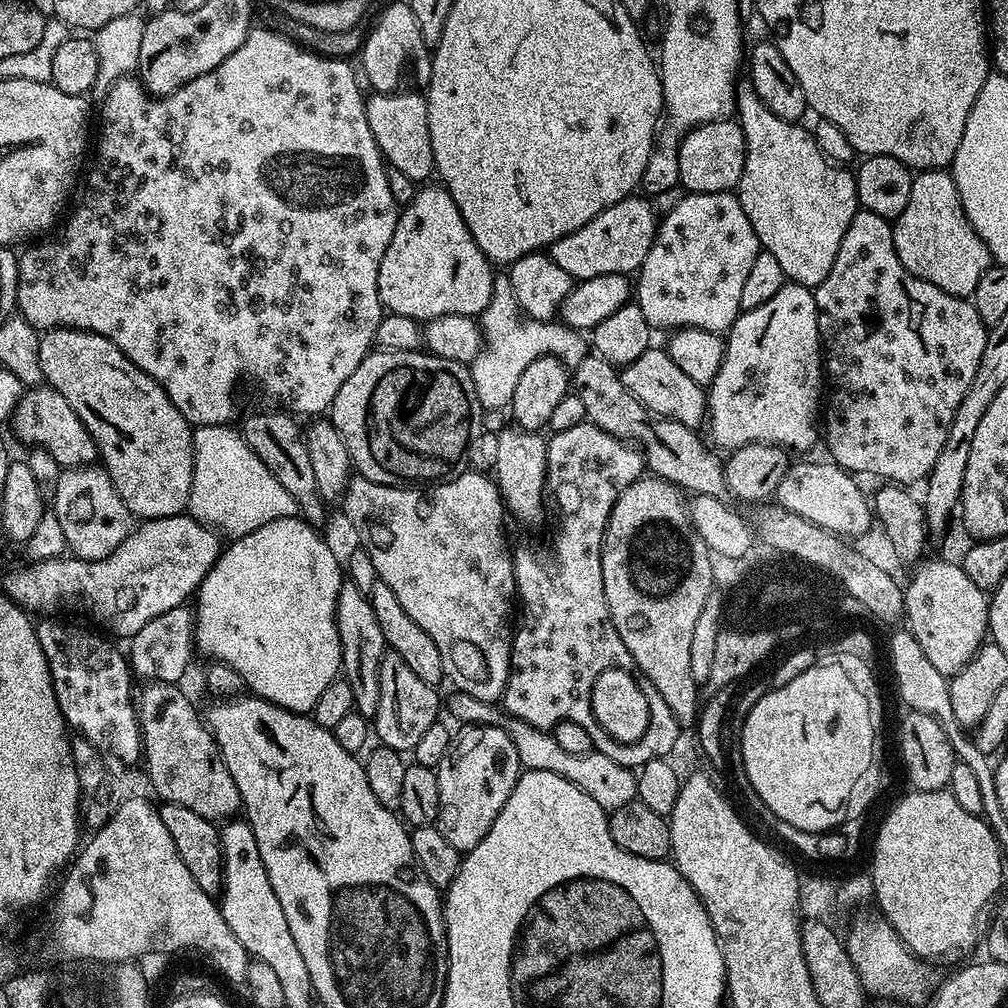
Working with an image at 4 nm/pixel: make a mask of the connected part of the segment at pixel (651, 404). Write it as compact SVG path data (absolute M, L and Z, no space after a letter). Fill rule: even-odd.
M650 346L642 354L642 358L634 358L634 362L623 365L619 378L638 398L642 406L646 406L656 416L665 416L671 420L682 422L682 426L693 430L699 429L705 423L708 414L708 397L705 389L694 378L682 374L678 366L669 358L663 347Z

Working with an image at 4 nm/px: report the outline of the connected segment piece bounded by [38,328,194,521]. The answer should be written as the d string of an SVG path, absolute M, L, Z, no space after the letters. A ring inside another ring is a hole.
M54 328L45 331L39 342L38 358L47 387L58 390L58 394L74 406L74 414L82 418L86 430L90 430L103 471L111 478L114 490L118 490L129 513L133 517L140 516L136 518L141 521L181 515L188 507L192 485L194 428L180 413L178 406L170 402L163 386L134 366L134 362L130 362L130 358L126 358L114 342L93 332L83 332L81 328Z

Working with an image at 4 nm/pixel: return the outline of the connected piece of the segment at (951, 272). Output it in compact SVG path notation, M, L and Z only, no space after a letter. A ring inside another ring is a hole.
M920 170L913 175L910 199L906 210L902 210L892 224L892 237L902 266L919 280L930 282L951 296L971 297L978 278L994 263L986 242L978 238L966 218L958 186L948 170Z

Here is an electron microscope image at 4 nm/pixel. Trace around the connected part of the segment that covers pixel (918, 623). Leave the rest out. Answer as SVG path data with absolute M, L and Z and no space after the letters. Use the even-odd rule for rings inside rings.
M927 560L915 569L917 572L913 574L912 581L904 588L904 616L908 620L906 628L917 640L922 654L930 660L931 665L944 677L951 678L974 658L989 635L989 597L981 588L974 586L970 578L966 578L959 563Z

